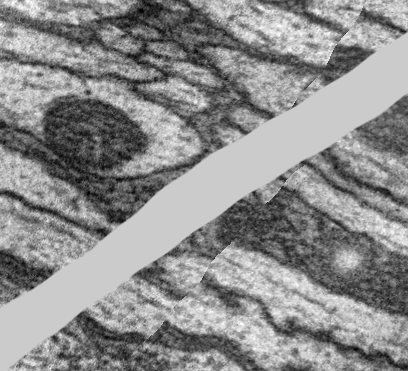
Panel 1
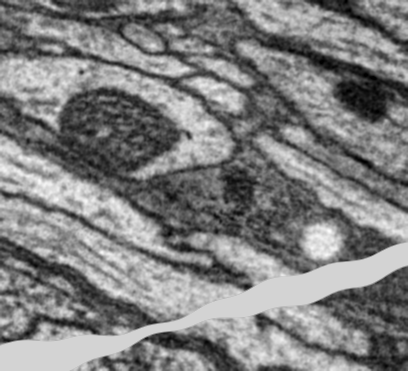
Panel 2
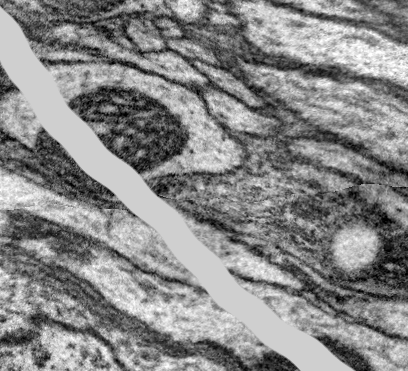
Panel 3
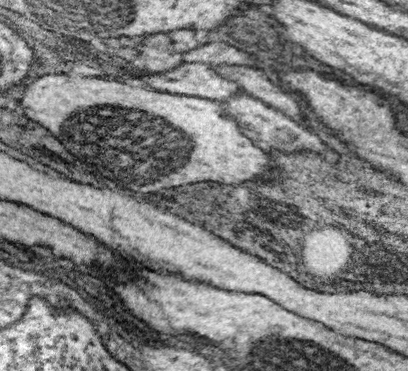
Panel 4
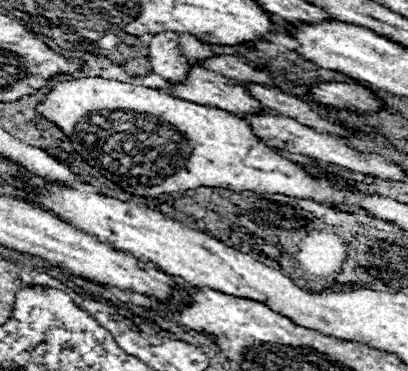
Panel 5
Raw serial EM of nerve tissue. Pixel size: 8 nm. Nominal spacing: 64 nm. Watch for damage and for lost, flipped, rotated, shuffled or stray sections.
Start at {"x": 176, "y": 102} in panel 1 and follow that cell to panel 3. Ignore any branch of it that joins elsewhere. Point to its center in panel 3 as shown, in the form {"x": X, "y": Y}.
{"x": 228, "y": 111}

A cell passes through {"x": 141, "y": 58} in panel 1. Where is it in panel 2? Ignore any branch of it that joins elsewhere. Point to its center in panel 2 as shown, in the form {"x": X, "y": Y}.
{"x": 218, "y": 66}

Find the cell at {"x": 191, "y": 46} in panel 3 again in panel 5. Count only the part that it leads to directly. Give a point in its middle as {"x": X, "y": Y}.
{"x": 230, "y": 67}

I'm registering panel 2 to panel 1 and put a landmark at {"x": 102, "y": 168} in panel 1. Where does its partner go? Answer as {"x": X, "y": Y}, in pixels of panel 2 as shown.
{"x": 121, "y": 163}

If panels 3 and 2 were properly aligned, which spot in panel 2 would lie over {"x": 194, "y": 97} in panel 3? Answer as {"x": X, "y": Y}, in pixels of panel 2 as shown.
{"x": 197, "y": 93}

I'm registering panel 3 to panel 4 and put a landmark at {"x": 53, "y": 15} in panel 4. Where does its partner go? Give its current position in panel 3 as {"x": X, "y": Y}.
{"x": 57, "y": 6}

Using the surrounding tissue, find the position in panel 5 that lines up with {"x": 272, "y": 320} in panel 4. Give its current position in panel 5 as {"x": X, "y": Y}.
{"x": 265, "y": 327}

